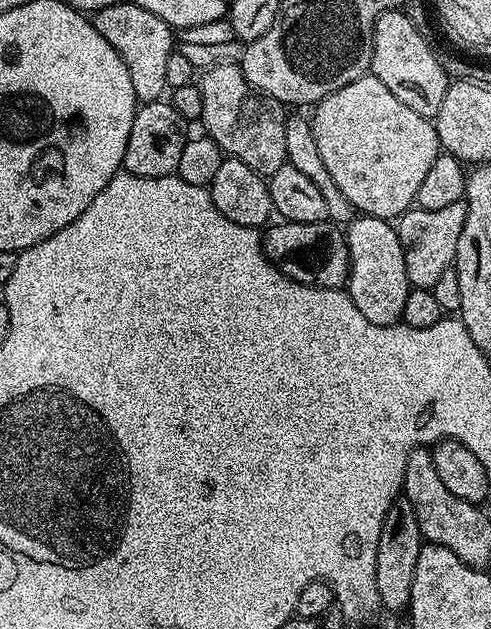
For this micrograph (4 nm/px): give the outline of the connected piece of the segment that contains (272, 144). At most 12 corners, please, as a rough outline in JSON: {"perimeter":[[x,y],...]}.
{"perimeter":[[239,64],[201,72],[203,132],[266,179],[286,164],[285,114],[243,125]]}

